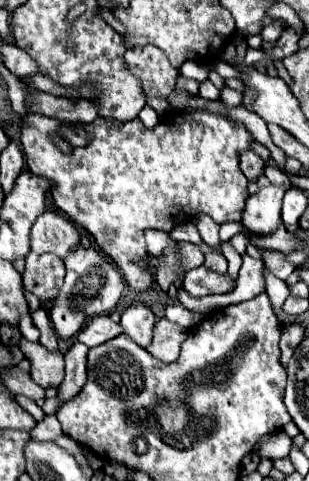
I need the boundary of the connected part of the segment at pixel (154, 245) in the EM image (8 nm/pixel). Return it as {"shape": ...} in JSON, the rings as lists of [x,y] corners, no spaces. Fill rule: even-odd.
{"shape":[[[148,231],[146,233],[146,245],[148,245],[150,255],[154,255],[154,257],[162,257],[168,249],[178,251],[178,245],[170,239],[170,235],[160,233],[160,231]]]}

